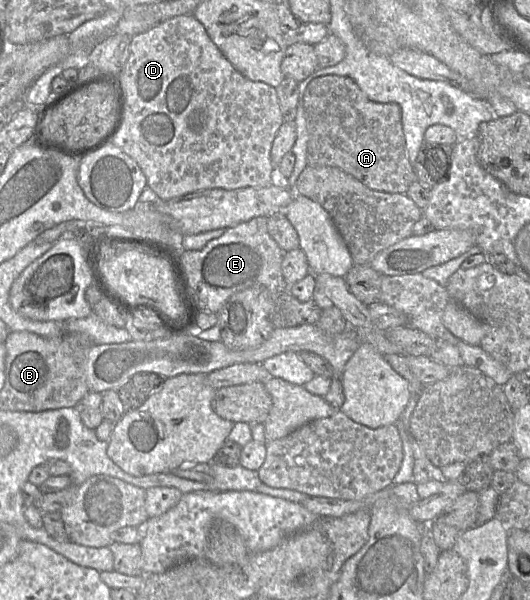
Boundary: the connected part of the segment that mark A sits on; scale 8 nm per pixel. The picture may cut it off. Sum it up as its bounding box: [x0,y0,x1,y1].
[303,75,416,194]

